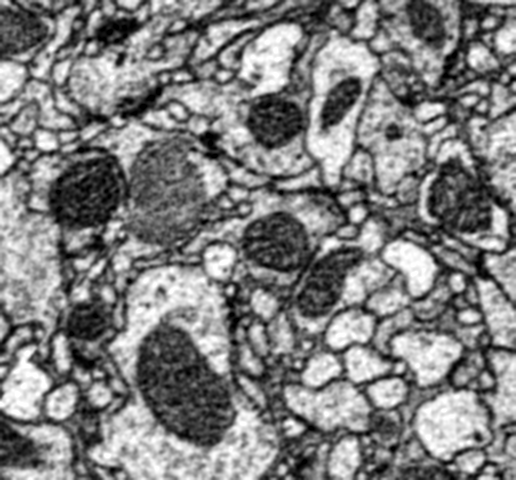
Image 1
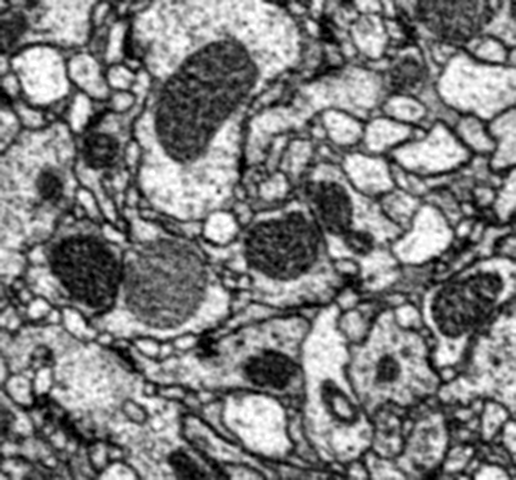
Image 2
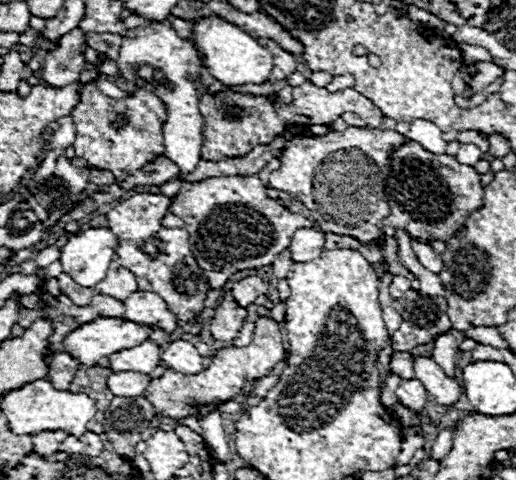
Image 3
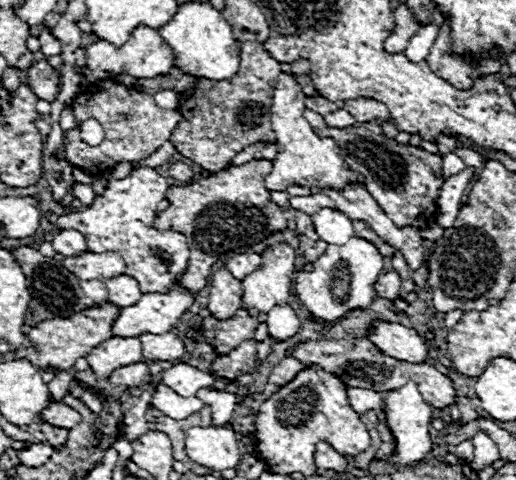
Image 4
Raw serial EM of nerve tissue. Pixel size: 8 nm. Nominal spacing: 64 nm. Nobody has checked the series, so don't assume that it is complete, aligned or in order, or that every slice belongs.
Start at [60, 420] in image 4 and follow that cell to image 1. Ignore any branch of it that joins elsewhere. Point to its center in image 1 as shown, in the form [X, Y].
[469, 462]

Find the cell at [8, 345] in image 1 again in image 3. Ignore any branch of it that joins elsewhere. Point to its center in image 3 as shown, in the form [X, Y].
[485, 336]

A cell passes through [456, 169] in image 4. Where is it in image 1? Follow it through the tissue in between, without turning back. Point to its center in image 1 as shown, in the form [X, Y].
[45, 142]

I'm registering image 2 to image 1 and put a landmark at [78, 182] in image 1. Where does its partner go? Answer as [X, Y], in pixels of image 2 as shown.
[69, 274]

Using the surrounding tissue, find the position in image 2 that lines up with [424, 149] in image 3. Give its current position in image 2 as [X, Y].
[84, 315]

